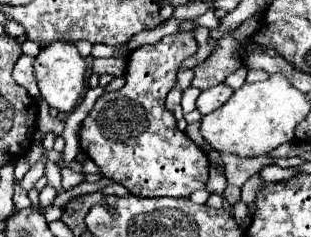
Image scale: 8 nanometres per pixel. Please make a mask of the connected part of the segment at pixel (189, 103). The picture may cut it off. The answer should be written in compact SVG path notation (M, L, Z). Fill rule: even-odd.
M187 87L187 89L183 91L183 111L185 111L185 113L189 113L189 111L195 109L195 101L197 101L199 93L201 93L201 91L197 91L195 87Z

